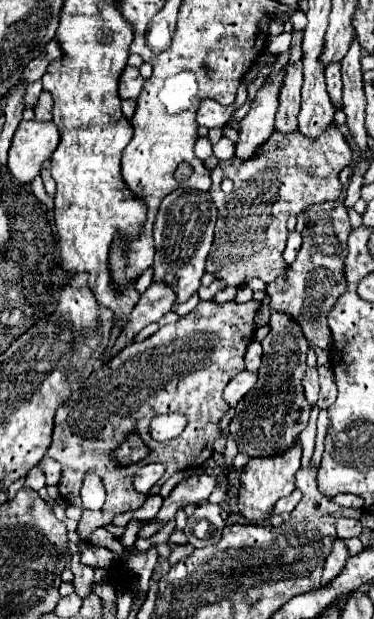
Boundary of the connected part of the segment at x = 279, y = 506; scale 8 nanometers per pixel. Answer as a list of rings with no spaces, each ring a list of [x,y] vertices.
[[[295,490],[295,492],[293,492],[291,496],[287,496],[287,498],[277,500],[277,504],[273,506],[271,516],[273,516],[273,514],[283,514],[283,512],[293,512],[295,506],[299,504],[299,500],[301,500],[301,492],[299,492],[299,490]]]

